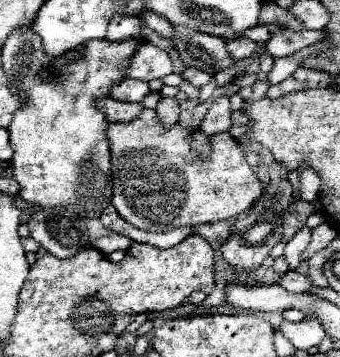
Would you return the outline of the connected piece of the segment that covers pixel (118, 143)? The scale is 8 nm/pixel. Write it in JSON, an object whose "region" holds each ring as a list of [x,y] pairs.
{"region":[[[143,108],[141,114],[133,122],[115,122],[107,126],[107,140],[111,150],[111,172],[113,172],[113,206],[117,208],[119,216],[145,232],[167,232],[177,226],[199,226],[211,224],[219,220],[229,220],[245,214],[253,202],[263,192],[263,182],[255,176],[249,168],[243,150],[239,148],[237,140],[229,132],[209,136],[211,154],[205,158],[197,158],[193,154],[191,142],[195,130],[173,124],[165,126],[155,110]]]}

